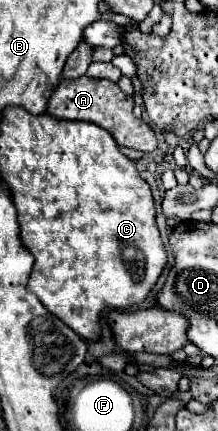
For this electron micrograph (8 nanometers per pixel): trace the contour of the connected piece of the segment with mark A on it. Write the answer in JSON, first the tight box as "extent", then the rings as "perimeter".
{"extent":[47,77,157,151],"perimeter":[[[81,77],[81,79],[61,79],[57,89],[53,91],[53,97],[49,99],[47,113],[57,119],[71,119],[71,121],[89,121],[103,129],[107,129],[117,145],[131,147],[137,151],[153,151],[157,147],[157,137],[153,129],[139,117],[133,115],[133,97],[125,95],[121,87],[109,79],[93,79],[93,77]]]}

